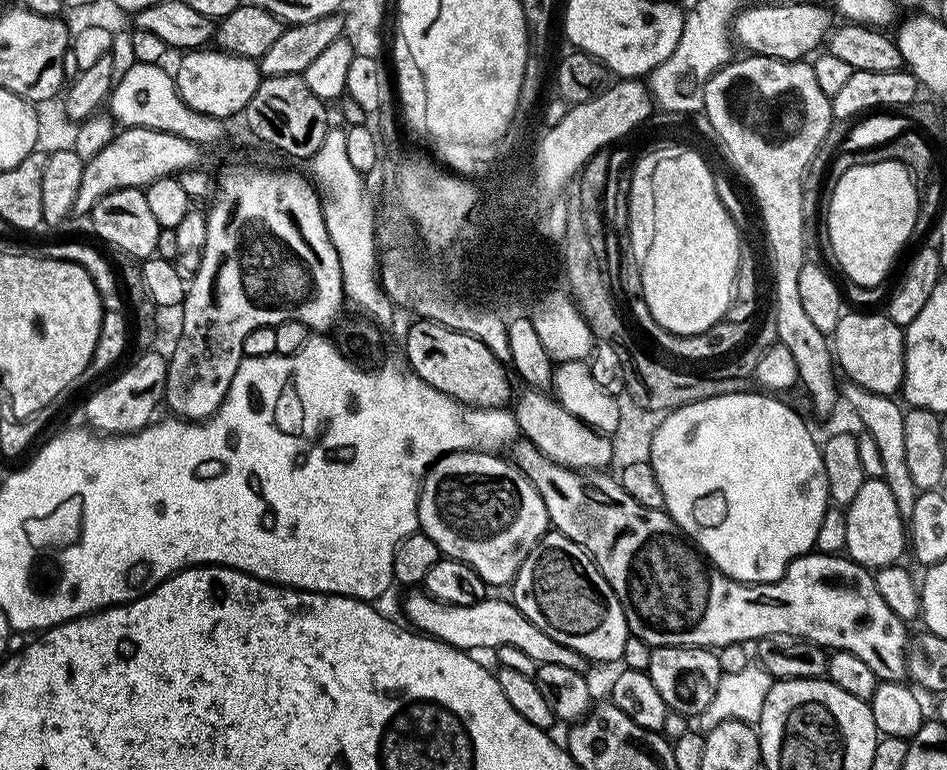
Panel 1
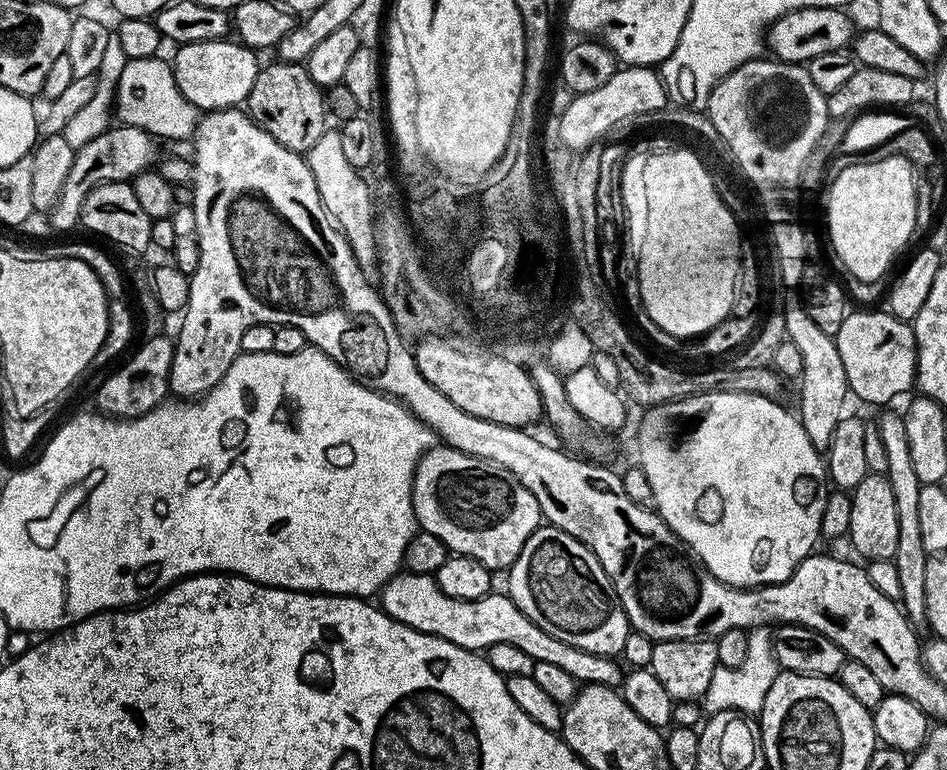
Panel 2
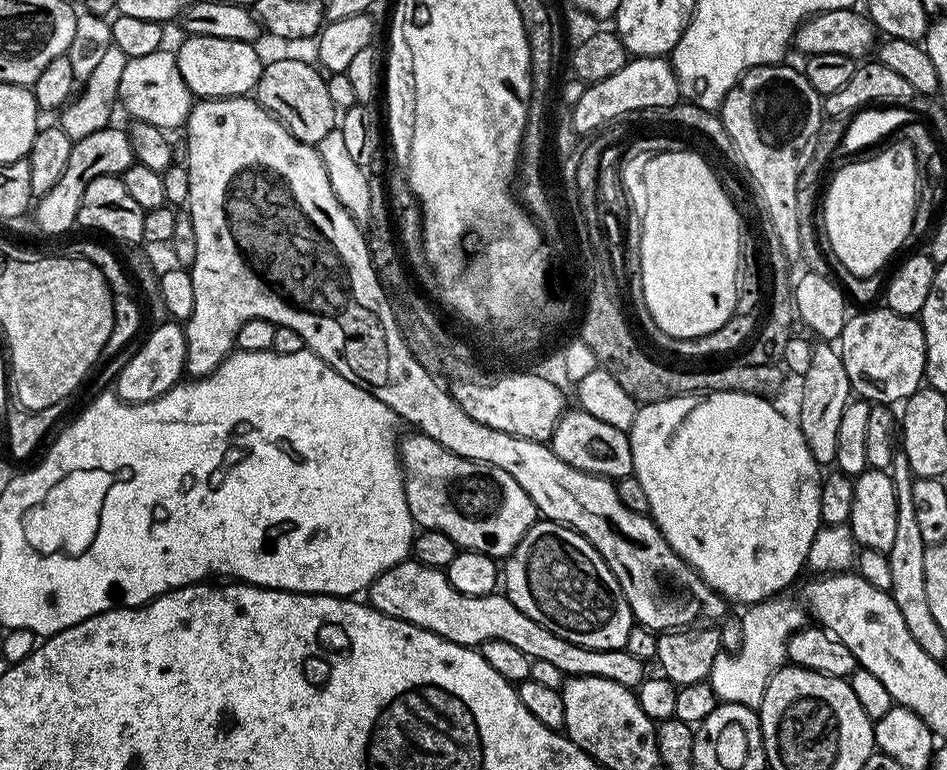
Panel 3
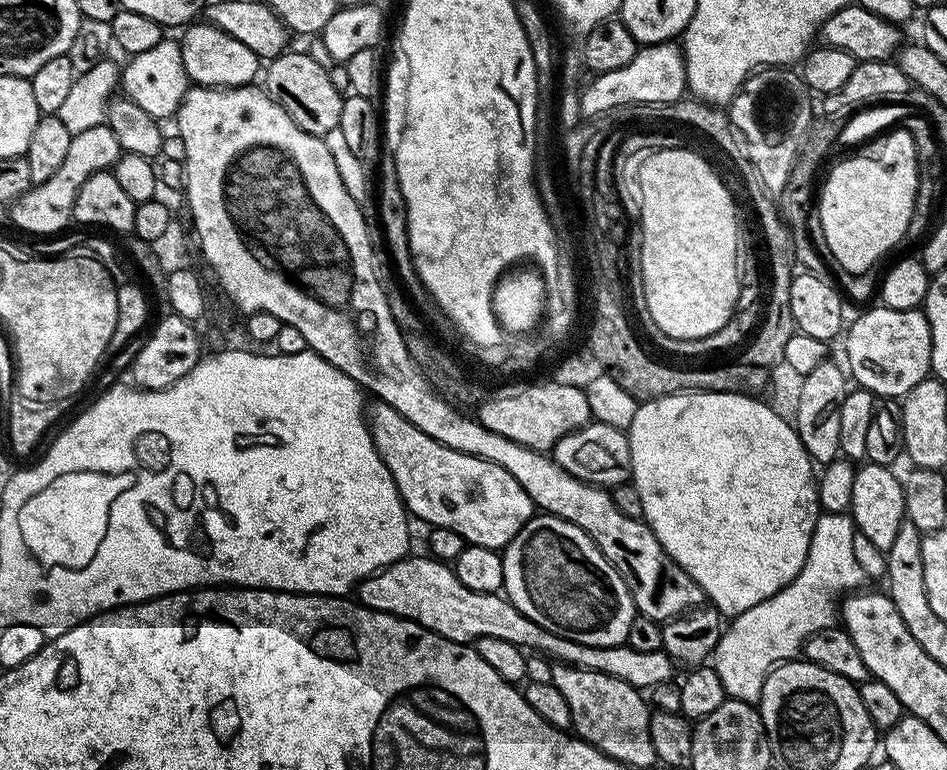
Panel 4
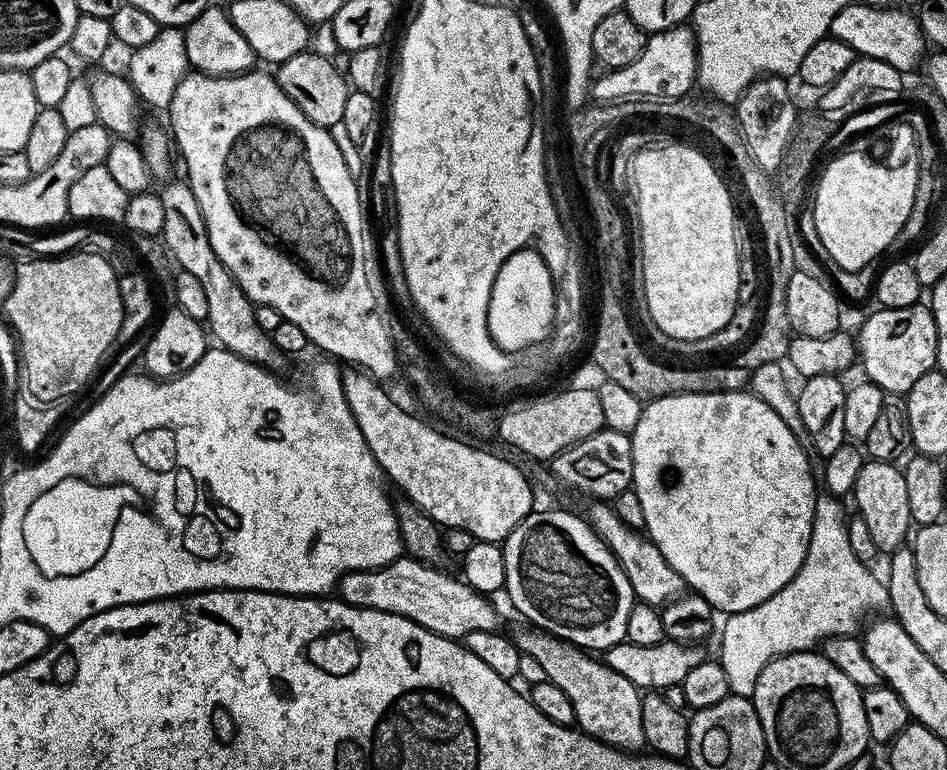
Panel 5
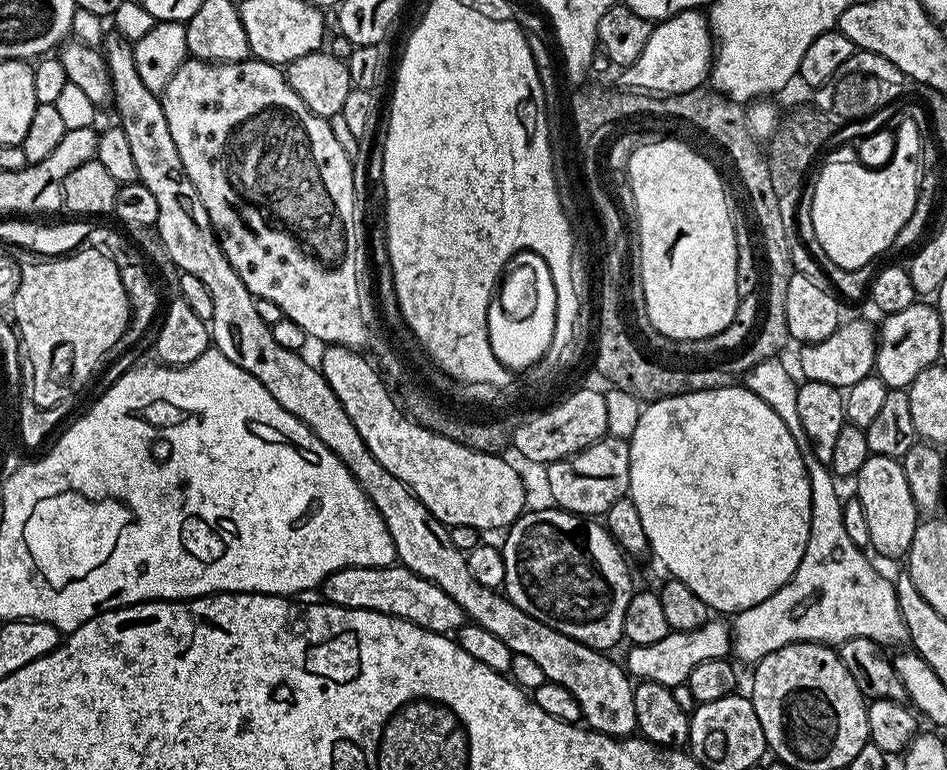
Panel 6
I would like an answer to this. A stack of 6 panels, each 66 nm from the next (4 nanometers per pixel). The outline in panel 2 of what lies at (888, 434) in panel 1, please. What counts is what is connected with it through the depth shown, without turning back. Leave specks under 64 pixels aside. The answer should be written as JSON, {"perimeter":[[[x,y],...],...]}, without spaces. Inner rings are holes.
{"perimeter":[[[884,410],[878,421],[880,429],[880,437],[883,440],[883,446],[886,450],[886,462],[888,463],[887,477],[890,482],[890,490],[894,490],[894,506],[898,506],[898,546],[896,553],[892,555],[892,561],[896,563],[898,570],[898,578],[902,578],[902,586],[904,587],[904,595],[902,597],[902,607],[905,616],[908,617],[909,624],[920,626],[925,623],[927,614],[926,604],[926,562],[929,558],[929,552],[926,546],[922,546],[922,533],[920,523],[918,523],[918,494],[922,487],[918,473],[914,471],[914,462],[910,458],[910,438],[906,438],[906,422],[903,415],[899,411],[888,412],[892,410]]]}

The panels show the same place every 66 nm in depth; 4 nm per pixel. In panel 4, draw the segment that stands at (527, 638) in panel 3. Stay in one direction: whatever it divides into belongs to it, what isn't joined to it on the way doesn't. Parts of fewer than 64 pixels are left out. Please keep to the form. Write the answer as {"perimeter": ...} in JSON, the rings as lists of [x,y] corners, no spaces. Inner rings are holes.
{"perimeter":[[[409,555],[388,568],[382,568],[372,576],[367,576],[358,585],[359,603],[374,612],[385,612],[391,616],[398,616],[401,620],[413,620],[415,624],[421,624],[431,632],[437,632],[442,638],[453,640],[455,644],[468,644],[478,638],[502,638],[505,642],[514,642],[519,648],[531,650],[536,654],[543,654],[553,661],[562,664],[575,664],[578,668],[585,668],[591,672],[610,674],[622,682],[641,690],[657,688],[662,682],[672,680],[672,668],[674,661],[662,650],[634,650],[627,643],[615,644],[614,646],[586,646],[574,642],[570,638],[562,638],[526,618],[512,605],[511,600],[495,592],[479,592],[478,590],[466,590],[462,582],[458,582],[455,571],[445,561],[434,560],[431,555]]]}

